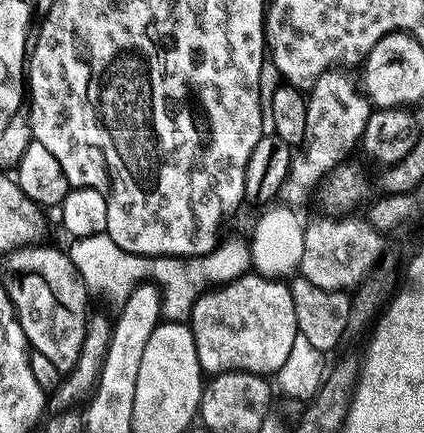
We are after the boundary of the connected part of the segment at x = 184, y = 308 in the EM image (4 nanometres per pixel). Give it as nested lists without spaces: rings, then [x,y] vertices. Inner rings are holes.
[[[106,233],[72,239],[68,243],[70,246],[67,246],[67,253],[69,259],[75,264],[75,268],[83,280],[83,284],[88,288],[90,295],[97,297],[98,294],[99,297],[106,298],[109,302],[120,304],[129,299],[135,287],[151,279],[152,284],[160,291],[162,315],[170,322],[185,322],[193,311],[193,305],[198,294],[204,294],[210,288],[223,286],[226,282],[234,282],[236,278],[240,278],[250,269],[250,243],[244,237],[243,239],[227,238],[216,246],[211,253],[199,254],[196,258],[132,254],[123,248],[119,248],[119,244],[115,244],[115,240],[111,240]]]

